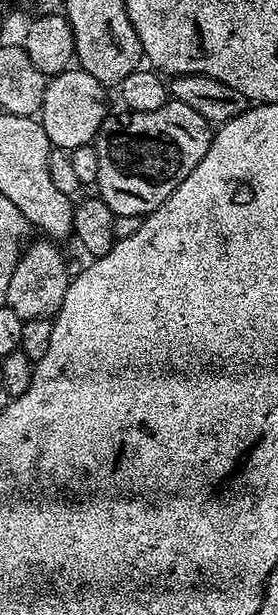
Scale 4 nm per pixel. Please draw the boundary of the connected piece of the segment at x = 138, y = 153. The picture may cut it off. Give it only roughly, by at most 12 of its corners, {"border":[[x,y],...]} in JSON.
{"border":[[173,100],[105,117],[97,197],[150,214],[204,160],[211,123]]}

